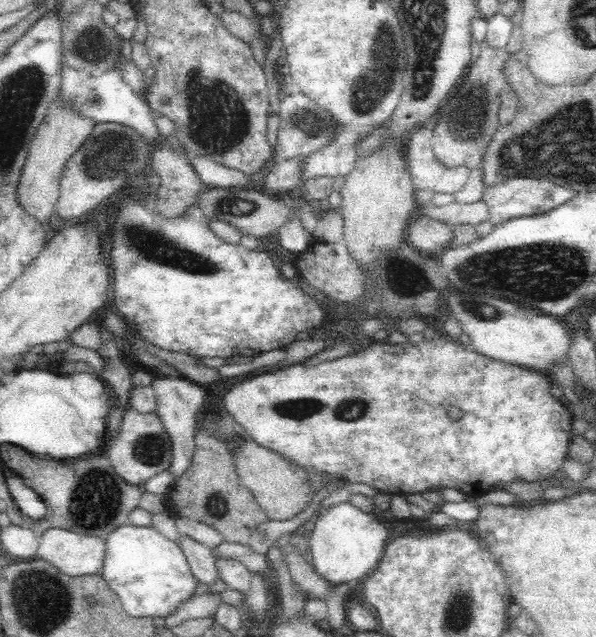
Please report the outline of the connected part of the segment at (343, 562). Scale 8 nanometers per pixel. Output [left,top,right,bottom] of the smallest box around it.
[309,502,391,586]

